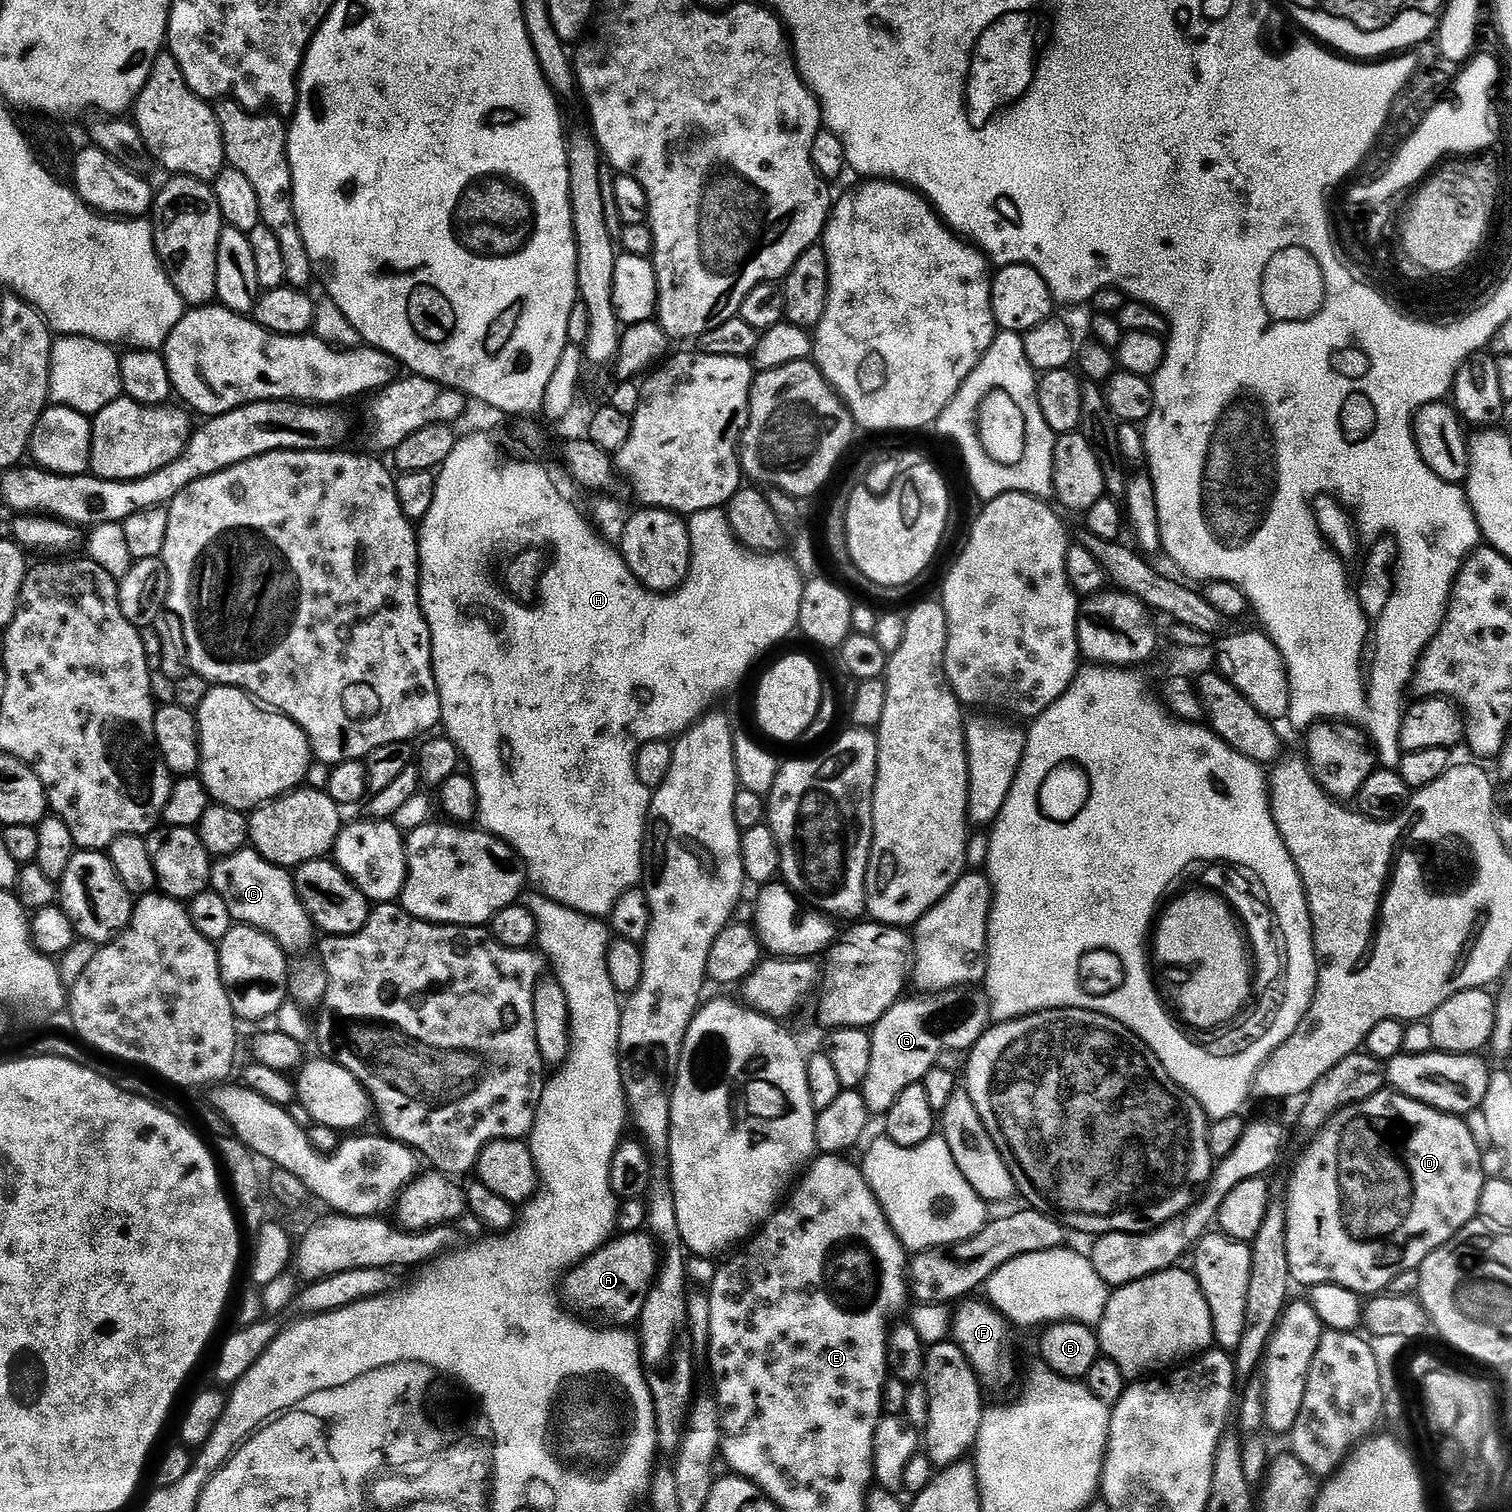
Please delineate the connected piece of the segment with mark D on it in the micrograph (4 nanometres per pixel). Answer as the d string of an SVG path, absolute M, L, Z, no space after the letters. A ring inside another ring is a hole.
M1385 1090L1366 1098L1361 1104L1339 1112L1331 1124L1323 1129L1317 1140L1305 1154L1296 1174L1292 1178L1286 1194L1288 1201L1288 1225L1286 1226L1286 1254L1290 1258L1290 1274L1297 1285L1305 1284L1337 1284L1346 1290L1371 1298L1383 1293L1396 1276L1404 1276L1407 1272L1415 1273L1420 1263L1434 1250L1438 1250L1446 1242L1453 1240L1467 1224L1477 1219L1482 1198L1482 1186L1486 1179L1482 1170L1482 1149L1474 1142L1474 1134L1470 1134L1467 1123L1459 1115L1451 1112L1439 1112L1437 1108L1426 1106L1409 1096L1395 1090Z

